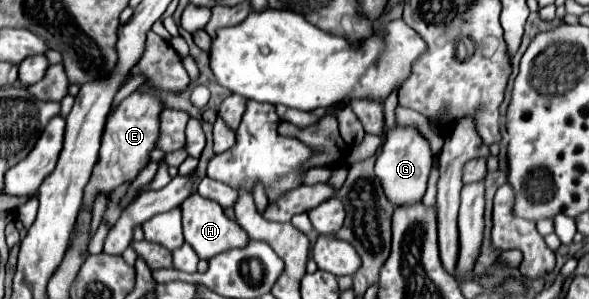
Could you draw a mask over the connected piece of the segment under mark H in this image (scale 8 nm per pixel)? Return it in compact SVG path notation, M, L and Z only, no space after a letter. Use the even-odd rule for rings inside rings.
M197 192L191 194L183 204L181 204L181 212L183 212L183 234L185 234L185 242L191 244L191 248L197 252L199 258L209 260L213 256L217 256L219 252L231 250L231 248L243 248L249 240L249 236L243 232L243 228L239 224L235 224L233 220L229 220L223 212L223 208L209 198L199 196Z

